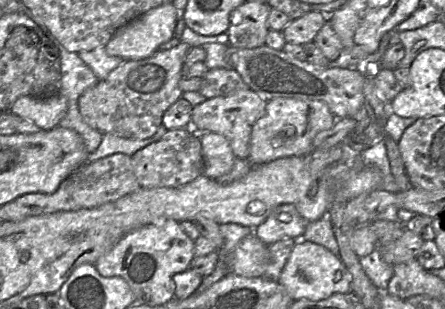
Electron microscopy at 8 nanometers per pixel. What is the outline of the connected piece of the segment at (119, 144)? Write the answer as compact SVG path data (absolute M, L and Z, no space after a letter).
M161 124L152 137L141 140L127 139L111 133L103 134L101 144L94 153L88 155L87 162L91 163L117 153L132 156L140 149L158 141L167 131L168 129Z

